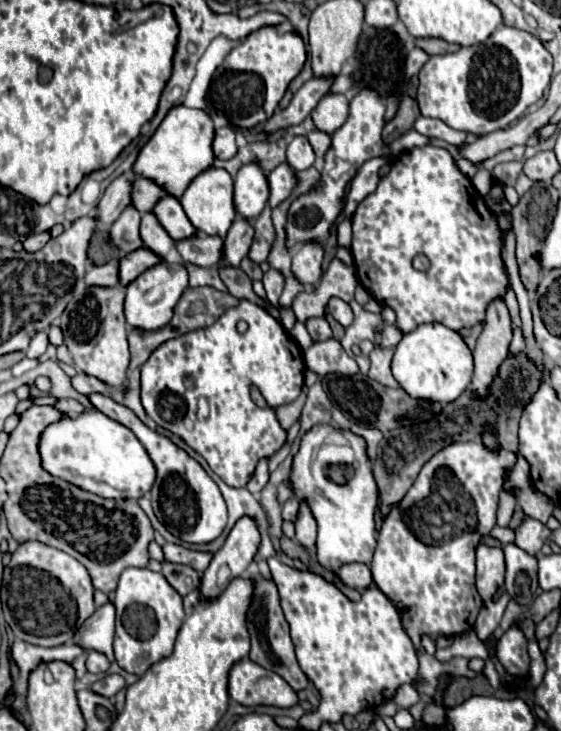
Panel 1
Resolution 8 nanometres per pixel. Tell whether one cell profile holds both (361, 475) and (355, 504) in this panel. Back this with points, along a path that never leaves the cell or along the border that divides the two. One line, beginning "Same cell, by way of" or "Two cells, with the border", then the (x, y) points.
Same cell, by way of (356, 490)

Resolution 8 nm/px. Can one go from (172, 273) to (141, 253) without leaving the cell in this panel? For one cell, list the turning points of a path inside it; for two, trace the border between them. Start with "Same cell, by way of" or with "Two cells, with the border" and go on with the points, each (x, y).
Two cells, with the border (124, 288), (138, 278), (140, 274), (148, 270), (148, 268), (161, 264), (163, 261)

